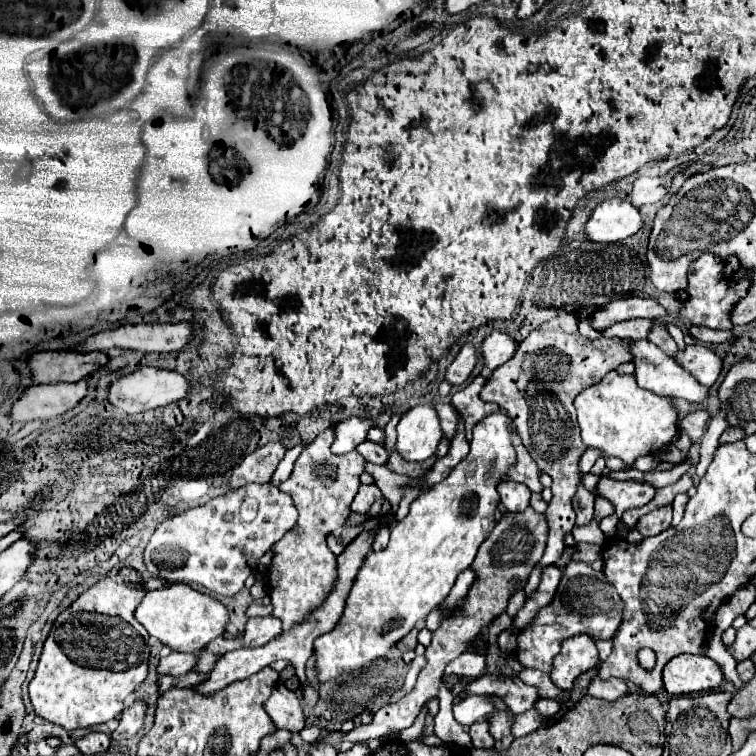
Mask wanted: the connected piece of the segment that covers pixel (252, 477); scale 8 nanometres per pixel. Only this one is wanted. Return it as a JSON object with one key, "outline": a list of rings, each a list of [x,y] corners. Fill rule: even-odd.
{"outline":[[[268,442],[268,444],[260,446],[258,450],[248,454],[238,468],[234,468],[234,472],[228,480],[228,488],[230,490],[240,488],[248,482],[258,482],[258,484],[270,482],[276,466],[284,458],[284,454],[286,454],[286,446],[282,442]]]}

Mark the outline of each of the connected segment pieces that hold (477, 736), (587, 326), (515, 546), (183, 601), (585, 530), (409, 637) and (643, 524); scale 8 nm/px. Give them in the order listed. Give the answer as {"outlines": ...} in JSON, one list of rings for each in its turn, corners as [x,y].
{"outlines":[[[[476,722],[474,726],[468,726],[468,734],[472,738],[474,748],[492,748],[494,746],[494,738],[490,736],[488,722]]],[[[590,317],[579,322],[578,330],[583,337],[590,340],[599,339],[602,337],[602,332],[592,328]]],[[[532,506],[526,512],[518,512],[518,514],[506,512],[506,514],[502,514],[502,518],[496,522],[494,530],[482,542],[482,546],[476,554],[476,560],[472,562],[472,570],[476,574],[476,580],[474,580],[470,592],[460,602],[460,606],[446,620],[442,620],[440,628],[432,634],[432,644],[426,648],[428,662],[426,662],[424,670],[418,674],[418,682],[416,682],[414,690],[408,696],[404,696],[402,700],[398,700],[396,704],[382,706],[374,714],[370,724],[362,724],[362,726],[358,726],[358,728],[354,728],[352,732],[346,732],[346,734],[340,732],[340,730],[328,732],[326,736],[318,738],[318,742],[338,748],[342,742],[356,744],[356,742],[362,742],[362,740],[382,738],[392,728],[404,730],[404,728],[412,726],[416,716],[420,714],[424,702],[438,692],[438,684],[440,684],[440,678],[442,678],[442,672],[444,672],[446,664],[450,660],[458,658],[462,652],[466,652],[470,642],[476,636],[480,636],[490,626],[490,622],[506,610],[508,598],[514,594],[514,590],[510,590],[510,582],[514,582],[514,578],[528,578],[530,576],[530,570],[534,570],[534,566],[538,564],[538,558],[542,558],[542,554],[544,554],[546,534],[548,534],[546,516],[532,510]]],[[[172,584],[162,590],[146,592],[144,600],[136,608],[136,620],[148,630],[150,636],[158,638],[170,650],[198,654],[210,640],[222,636],[224,626],[228,624],[228,612],[208,594],[192,590],[188,584]]],[[[592,520],[590,524],[578,528],[578,538],[576,538],[576,542],[592,542],[592,544],[602,546],[604,540],[606,540],[606,536],[602,534],[602,530],[600,530],[600,526],[598,526],[596,520]]],[[[414,628],[414,630],[410,630],[396,646],[402,650],[402,652],[406,652],[406,650],[414,650],[414,646],[418,644],[418,640],[416,640],[416,636],[418,636],[418,628]]],[[[662,506],[646,516],[642,516],[636,522],[636,530],[646,538],[646,536],[656,536],[660,532],[664,532],[666,528],[670,528],[672,524],[672,506]]]]}

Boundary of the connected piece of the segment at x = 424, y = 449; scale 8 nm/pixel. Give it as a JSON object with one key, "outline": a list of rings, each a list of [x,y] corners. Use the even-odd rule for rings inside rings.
{"outline":[[[432,404],[410,408],[398,422],[396,450],[404,460],[422,462],[436,452],[442,428]]]}

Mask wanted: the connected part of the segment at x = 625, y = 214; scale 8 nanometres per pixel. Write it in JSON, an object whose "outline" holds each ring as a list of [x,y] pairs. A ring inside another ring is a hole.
{"outline":[[[610,198],[598,204],[584,226],[584,234],[590,242],[618,242],[636,234],[642,226],[640,212],[620,198]]]}

